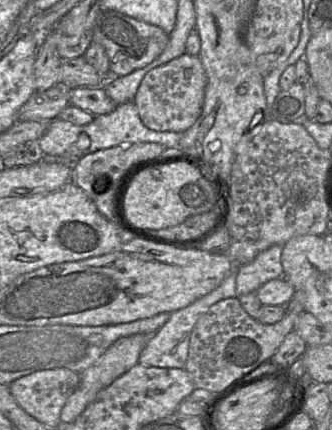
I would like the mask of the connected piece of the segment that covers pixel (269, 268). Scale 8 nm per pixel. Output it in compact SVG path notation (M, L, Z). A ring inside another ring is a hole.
M273 245L260 252L252 262L238 266L235 297L256 292L269 280L282 278L281 254L282 246Z

